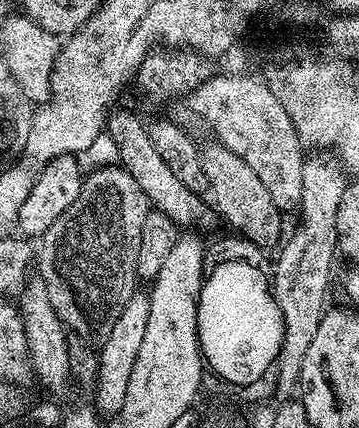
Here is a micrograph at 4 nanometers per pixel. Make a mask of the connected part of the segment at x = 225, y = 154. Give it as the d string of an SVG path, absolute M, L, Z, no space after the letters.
M217 144L211 146L203 145L202 152L202 171L206 177L206 186L210 194L214 197L212 201L213 209L236 230L241 237L250 241L255 247L257 246L274 246L279 245L282 234L283 211L278 209L276 200L268 193L268 188L264 188L260 176L236 156L228 148Z

